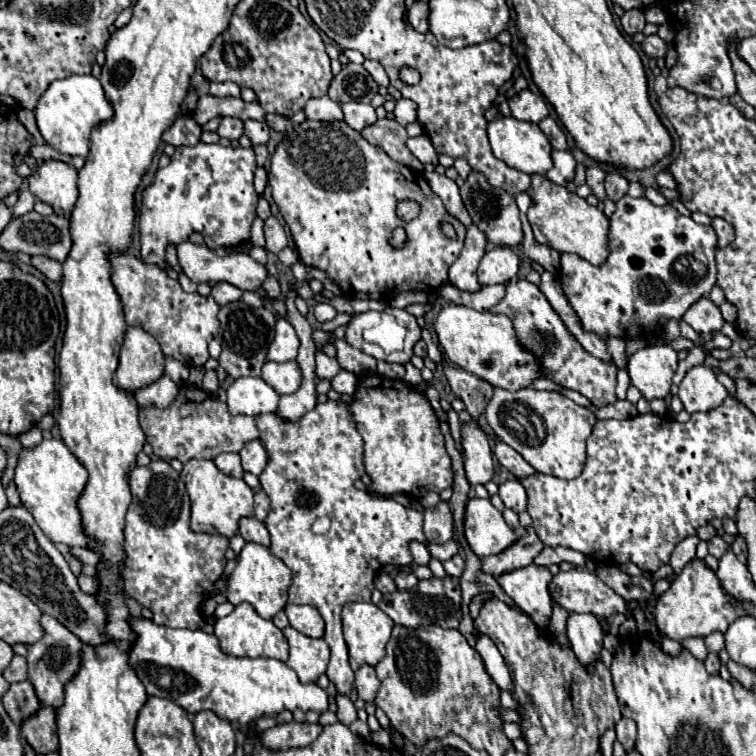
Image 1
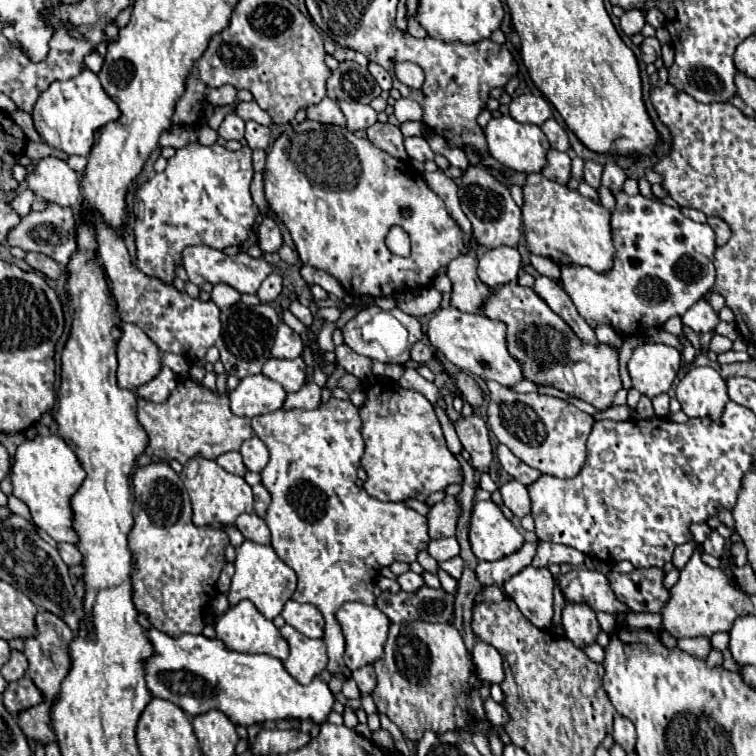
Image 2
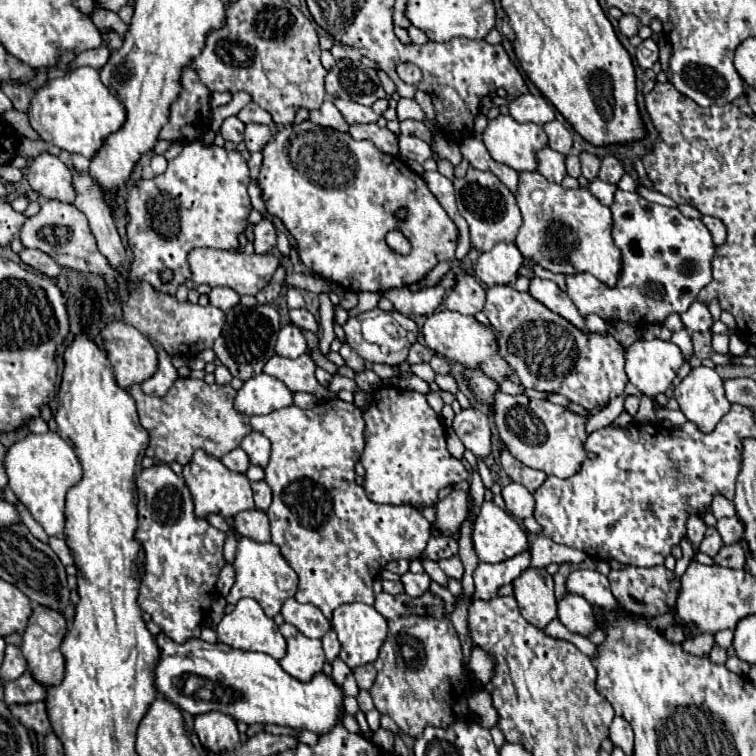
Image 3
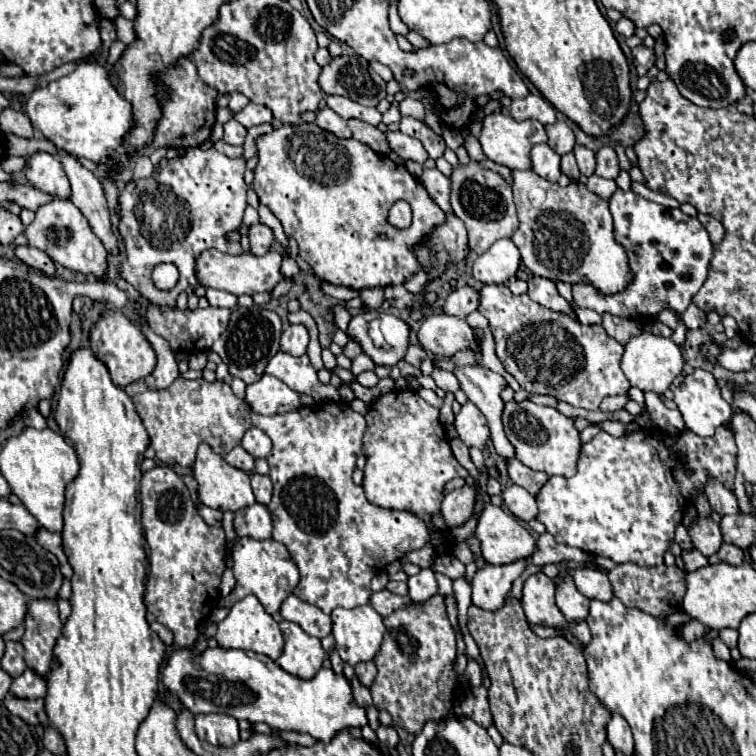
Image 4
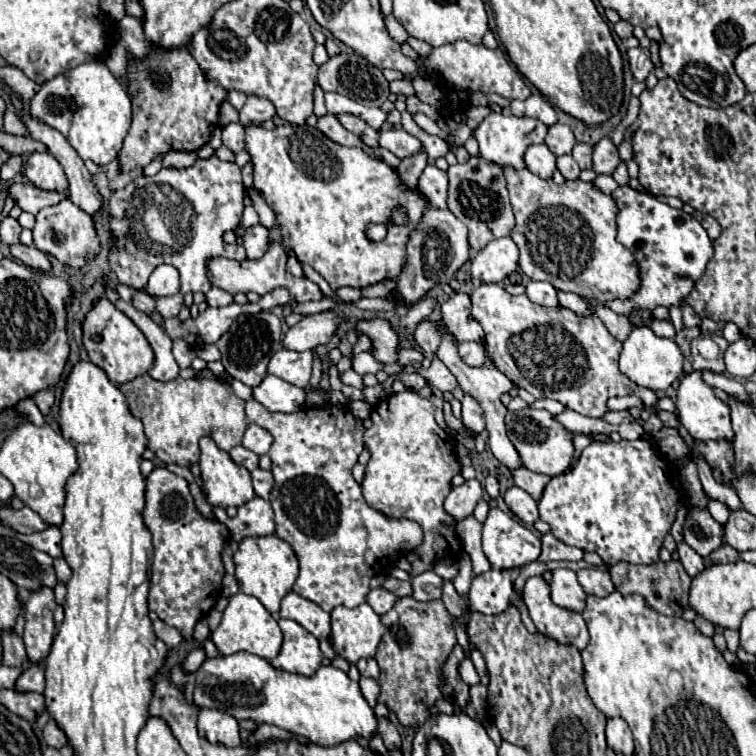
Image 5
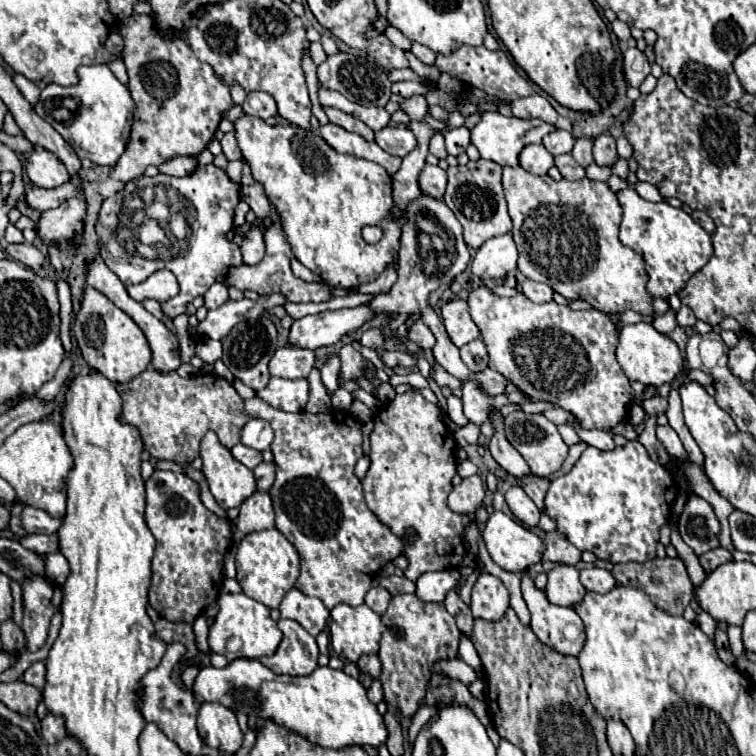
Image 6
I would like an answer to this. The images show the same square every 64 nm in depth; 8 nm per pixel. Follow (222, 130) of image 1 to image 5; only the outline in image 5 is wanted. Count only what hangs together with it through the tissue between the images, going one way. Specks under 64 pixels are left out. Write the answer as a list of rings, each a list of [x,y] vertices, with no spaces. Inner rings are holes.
[[[238,122],[226,124],[224,132],[222,132],[222,144],[226,144],[236,154],[242,152],[244,150],[244,126]]]

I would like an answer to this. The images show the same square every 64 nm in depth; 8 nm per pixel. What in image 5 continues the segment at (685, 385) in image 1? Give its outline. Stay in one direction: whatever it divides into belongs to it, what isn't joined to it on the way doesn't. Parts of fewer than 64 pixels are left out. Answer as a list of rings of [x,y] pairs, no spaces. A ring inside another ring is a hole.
[[[694,370],[692,374],[684,376],[684,380],[680,382],[678,390],[676,390],[676,408],[678,408],[678,416],[682,420],[682,426],[696,438],[696,440],[734,440],[734,432],[732,432],[732,424],[730,424],[730,412],[728,412],[728,404],[722,402],[720,398],[716,398],[714,390],[702,380],[702,372]]]

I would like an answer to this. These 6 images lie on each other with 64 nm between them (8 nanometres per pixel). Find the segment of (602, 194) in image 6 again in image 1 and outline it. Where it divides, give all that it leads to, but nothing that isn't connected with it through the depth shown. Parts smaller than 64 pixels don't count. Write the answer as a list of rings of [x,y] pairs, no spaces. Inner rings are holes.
[[[540,174],[532,176],[528,196],[532,198],[528,220],[540,244],[548,244],[550,248],[558,252],[574,252],[594,266],[600,266],[606,260],[608,256],[608,218],[596,206],[590,206],[578,194],[568,192],[564,186],[558,186]]]

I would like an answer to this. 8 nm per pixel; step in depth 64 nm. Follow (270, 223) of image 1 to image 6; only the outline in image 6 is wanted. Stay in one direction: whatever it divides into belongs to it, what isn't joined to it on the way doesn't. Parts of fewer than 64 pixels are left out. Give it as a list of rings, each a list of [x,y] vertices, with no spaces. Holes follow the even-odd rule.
[[[252,226],[246,234],[244,234],[244,240],[242,240],[242,256],[244,256],[244,262],[246,264],[258,264],[262,258],[264,258],[264,232],[260,226]]]

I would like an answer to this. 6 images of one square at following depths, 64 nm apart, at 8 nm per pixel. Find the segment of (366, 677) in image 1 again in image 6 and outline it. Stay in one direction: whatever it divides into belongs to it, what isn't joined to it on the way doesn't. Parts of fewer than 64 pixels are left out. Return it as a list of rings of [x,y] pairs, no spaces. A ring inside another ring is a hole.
[[[374,654],[374,656],[362,656],[356,664],[358,664],[358,668],[360,668],[362,674],[368,674],[368,676],[372,676],[372,678],[378,678],[378,676],[380,676],[382,664],[380,664],[380,660],[378,660],[376,654]]]

